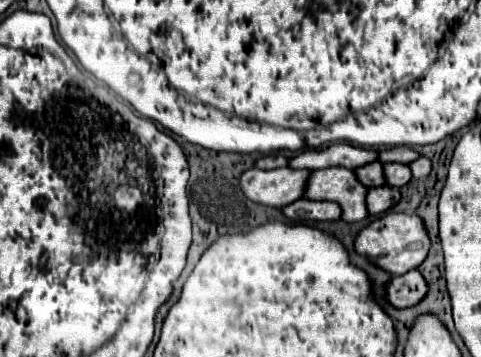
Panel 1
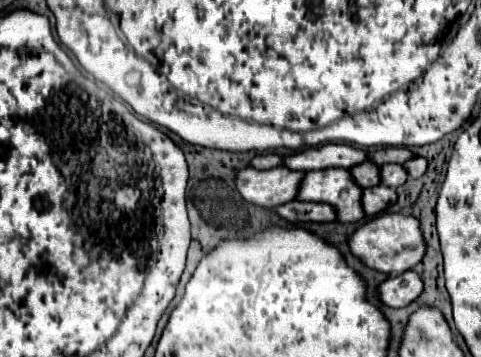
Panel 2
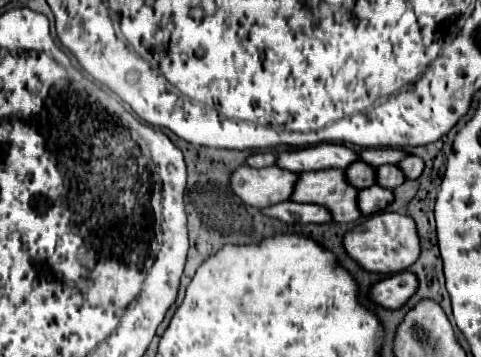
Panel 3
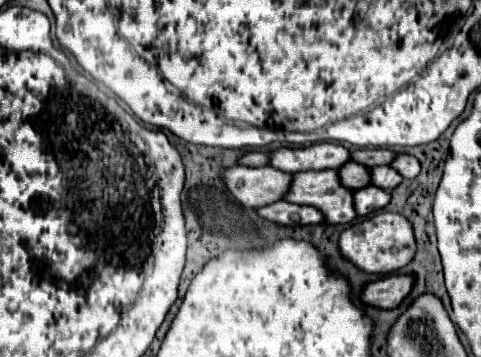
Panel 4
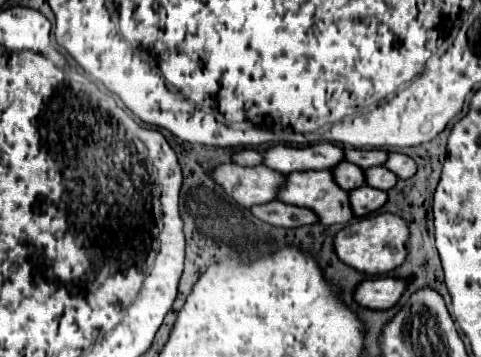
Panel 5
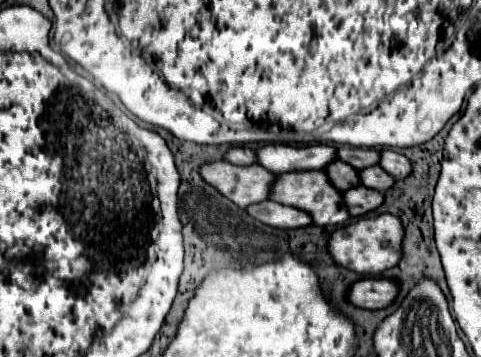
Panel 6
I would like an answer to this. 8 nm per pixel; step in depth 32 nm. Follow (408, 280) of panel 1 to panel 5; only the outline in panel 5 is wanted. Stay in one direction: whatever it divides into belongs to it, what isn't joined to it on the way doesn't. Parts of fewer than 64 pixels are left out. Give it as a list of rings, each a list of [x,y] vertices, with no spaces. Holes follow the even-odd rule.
[[[386,276],[378,280],[364,280],[354,290],[354,302],[358,302],[362,308],[386,310],[398,302],[404,288],[406,282],[400,278]]]

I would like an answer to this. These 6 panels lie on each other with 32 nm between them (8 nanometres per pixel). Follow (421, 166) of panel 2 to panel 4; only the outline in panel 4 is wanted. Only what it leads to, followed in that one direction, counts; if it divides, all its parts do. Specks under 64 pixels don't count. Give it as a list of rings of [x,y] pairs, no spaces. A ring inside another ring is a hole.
[[[396,154],[394,160],[390,162],[390,168],[394,168],[402,178],[414,178],[420,172],[418,160],[408,154]]]

